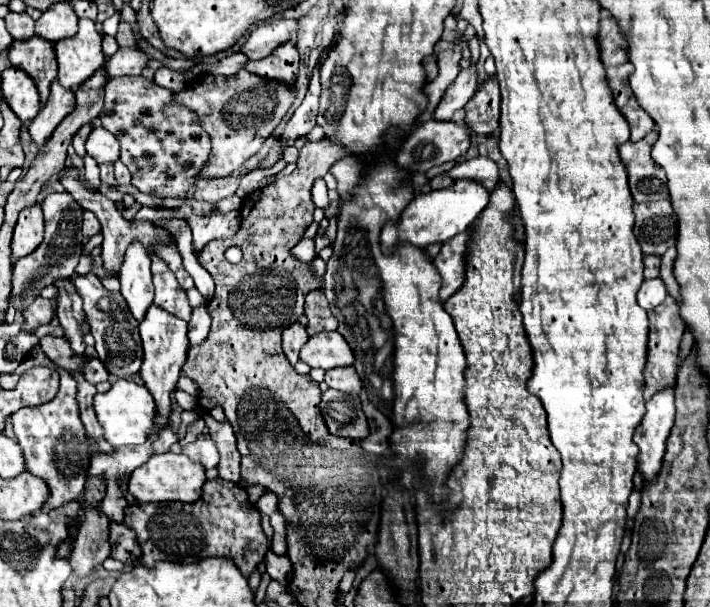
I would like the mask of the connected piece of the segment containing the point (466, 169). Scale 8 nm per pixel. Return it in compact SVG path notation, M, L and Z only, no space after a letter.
M477 156L477 158L465 160L463 164L453 166L449 170L449 176L455 180L457 178L477 178L477 182L481 182L491 192L499 182L499 168L491 158Z

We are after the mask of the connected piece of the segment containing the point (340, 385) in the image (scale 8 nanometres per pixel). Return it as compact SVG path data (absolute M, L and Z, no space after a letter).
M353 366L329 370L325 374L325 382L327 382L329 388L335 388L335 390L345 392L345 394L359 394L361 388L363 388L363 384L361 384Z

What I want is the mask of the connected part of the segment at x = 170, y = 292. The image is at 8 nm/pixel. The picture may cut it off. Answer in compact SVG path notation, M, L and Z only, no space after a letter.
M157 254L151 256L151 272L155 286L155 304L189 322L192 308L187 302L187 294L185 290L181 290L175 274L167 268L167 264Z

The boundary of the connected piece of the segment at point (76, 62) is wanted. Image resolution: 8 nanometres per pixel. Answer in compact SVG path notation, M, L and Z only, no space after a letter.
M89 18L79 20L79 32L73 38L55 44L59 62L59 82L65 88L77 90L87 78L95 74L105 62L101 52L101 34L95 30L95 22Z

